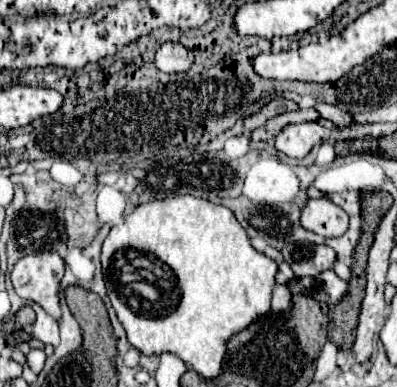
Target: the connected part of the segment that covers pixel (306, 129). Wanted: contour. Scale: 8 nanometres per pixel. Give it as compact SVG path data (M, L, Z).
M298 123L288 125L274 141L276 149L286 153L288 157L302 159L310 153L310 149L330 137L330 129L318 123Z

